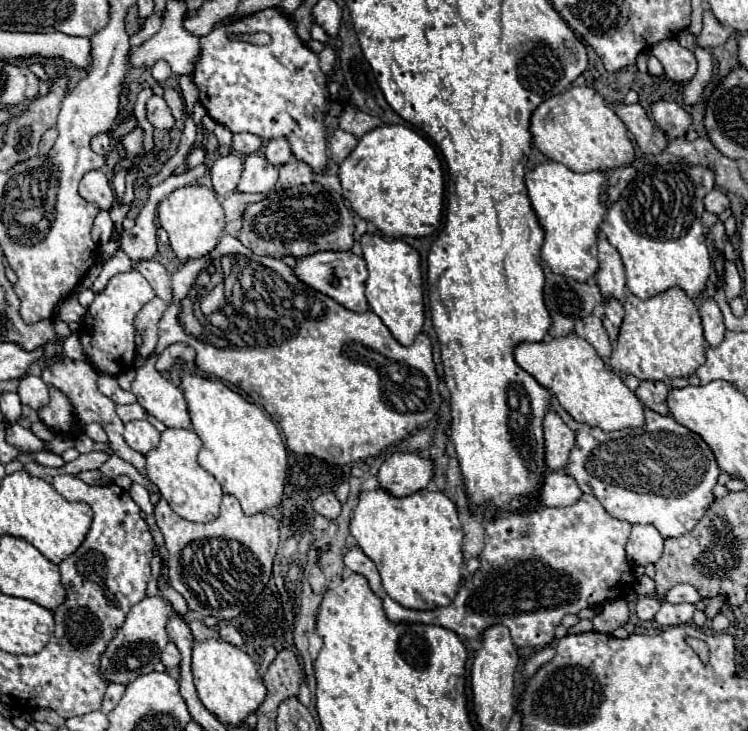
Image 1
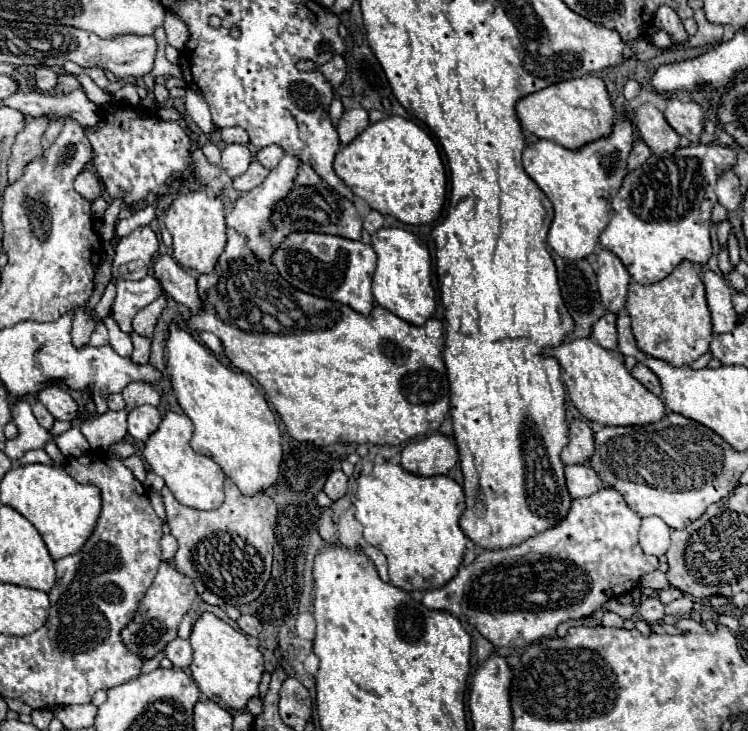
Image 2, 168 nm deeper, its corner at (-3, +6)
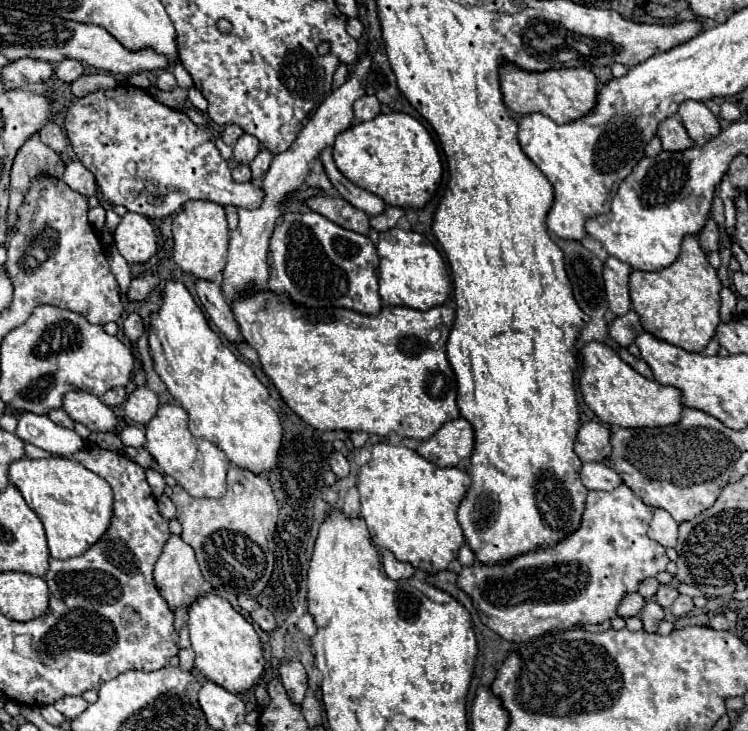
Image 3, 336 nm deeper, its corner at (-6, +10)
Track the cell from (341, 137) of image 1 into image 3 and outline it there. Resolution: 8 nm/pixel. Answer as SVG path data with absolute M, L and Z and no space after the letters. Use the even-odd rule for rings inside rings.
M362 96L354 102L354 124L372 120L380 114L380 102L376 96Z

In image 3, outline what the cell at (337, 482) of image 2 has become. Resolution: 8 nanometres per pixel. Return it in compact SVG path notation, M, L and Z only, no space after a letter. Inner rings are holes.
M332 452L332 456L330 456L330 468L332 468L332 472L336 474L336 478L346 478L348 476L348 472L350 472L350 466L348 466L348 460L340 454L340 452Z

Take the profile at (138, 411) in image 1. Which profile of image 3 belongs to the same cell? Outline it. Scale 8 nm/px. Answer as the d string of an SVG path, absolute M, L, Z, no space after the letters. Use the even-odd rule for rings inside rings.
M112 388L104 394L104 402L108 406L120 406L126 400L126 388Z

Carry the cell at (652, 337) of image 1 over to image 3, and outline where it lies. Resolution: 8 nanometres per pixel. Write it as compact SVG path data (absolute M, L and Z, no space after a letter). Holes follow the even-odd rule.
M694 236L684 238L682 252L672 266L658 272L634 270L630 274L632 308L640 316L644 330L668 344L682 346L688 352L702 352L714 336L716 326L720 324L720 288L722 282Z

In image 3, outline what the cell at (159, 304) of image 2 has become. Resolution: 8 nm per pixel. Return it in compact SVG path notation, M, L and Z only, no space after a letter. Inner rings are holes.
M138 312L128 314L128 318L124 320L124 334L130 340L138 340L144 334L144 322L142 322L142 316Z

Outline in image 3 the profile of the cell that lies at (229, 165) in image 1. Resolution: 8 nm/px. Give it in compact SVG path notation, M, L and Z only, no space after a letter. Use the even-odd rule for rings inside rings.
M242 134L232 146L232 150L234 150L234 160L238 164L250 164L260 152L260 142L250 134Z

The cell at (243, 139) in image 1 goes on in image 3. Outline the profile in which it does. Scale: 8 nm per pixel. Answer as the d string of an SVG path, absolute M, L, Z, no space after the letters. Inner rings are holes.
M230 124L230 126L226 126L224 128L224 132L222 132L222 140L228 144L228 146L232 146L240 136L242 136L244 132L242 132L242 128L240 126L236 126L236 124Z

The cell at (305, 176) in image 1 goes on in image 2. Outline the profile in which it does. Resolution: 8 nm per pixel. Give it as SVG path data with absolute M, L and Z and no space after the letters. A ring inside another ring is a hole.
M301 164L299 166L299 176L297 176L297 184L299 186L319 186L323 180L315 174L315 170L309 164Z

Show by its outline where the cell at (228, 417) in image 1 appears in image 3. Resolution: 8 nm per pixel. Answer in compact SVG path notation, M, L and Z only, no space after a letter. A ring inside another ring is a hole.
M166 284L160 312L150 322L148 342L154 370L174 400L190 414L190 432L218 446L238 468L252 474L272 470L282 446L282 424L266 402L270 396L268 388L256 378L250 366L224 346L184 284Z

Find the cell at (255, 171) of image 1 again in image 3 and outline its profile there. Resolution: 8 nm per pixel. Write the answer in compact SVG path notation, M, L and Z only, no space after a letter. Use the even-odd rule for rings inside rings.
M238 164L238 166L232 170L232 178L234 178L236 182L250 182L250 180L252 180L252 170L250 170L250 166Z

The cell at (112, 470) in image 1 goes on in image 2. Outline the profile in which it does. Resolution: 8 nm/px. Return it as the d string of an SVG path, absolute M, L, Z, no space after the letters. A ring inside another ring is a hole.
M229 478L225 480L225 502L209 512L179 504L169 488L163 488L161 496L167 508L171 534L179 542L173 564L179 572L193 580L197 594L207 604L215 606L245 606L253 602L263 592L271 576L271 554L277 524L273 498L263 492L245 496Z

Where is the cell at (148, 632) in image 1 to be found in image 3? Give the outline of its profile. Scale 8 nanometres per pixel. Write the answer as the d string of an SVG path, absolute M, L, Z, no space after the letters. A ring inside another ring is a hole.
M170 536L154 568L154 582L170 610L188 608L200 596L204 578L194 552L180 536Z

